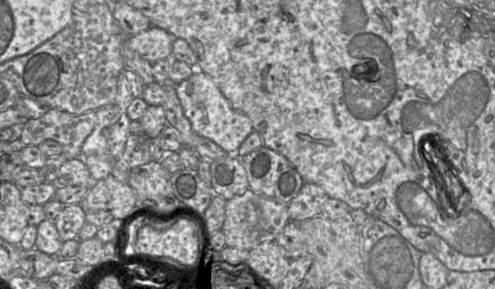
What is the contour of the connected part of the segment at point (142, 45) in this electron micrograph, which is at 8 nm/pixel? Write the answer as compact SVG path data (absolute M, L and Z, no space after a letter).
M152 25L147 30L128 37L127 44L141 58L153 63L163 59L172 59L174 39L166 30Z

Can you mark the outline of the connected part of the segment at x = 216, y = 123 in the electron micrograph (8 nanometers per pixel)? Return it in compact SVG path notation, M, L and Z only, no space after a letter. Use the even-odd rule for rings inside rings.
M195 69L189 78L174 85L174 90L194 132L213 141L228 154L236 153L254 131L252 121L230 103L212 78L204 72Z

